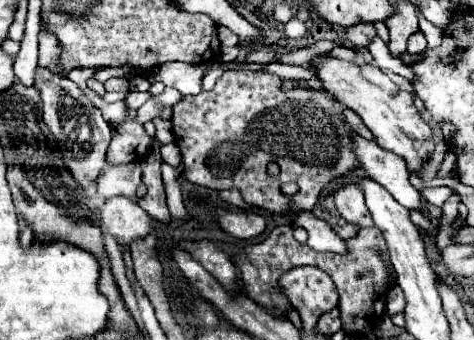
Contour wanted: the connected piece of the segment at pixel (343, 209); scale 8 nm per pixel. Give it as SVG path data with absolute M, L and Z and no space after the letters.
M345 185L335 193L335 205L339 215L357 227L373 227L373 219L365 205L363 191L357 185Z

